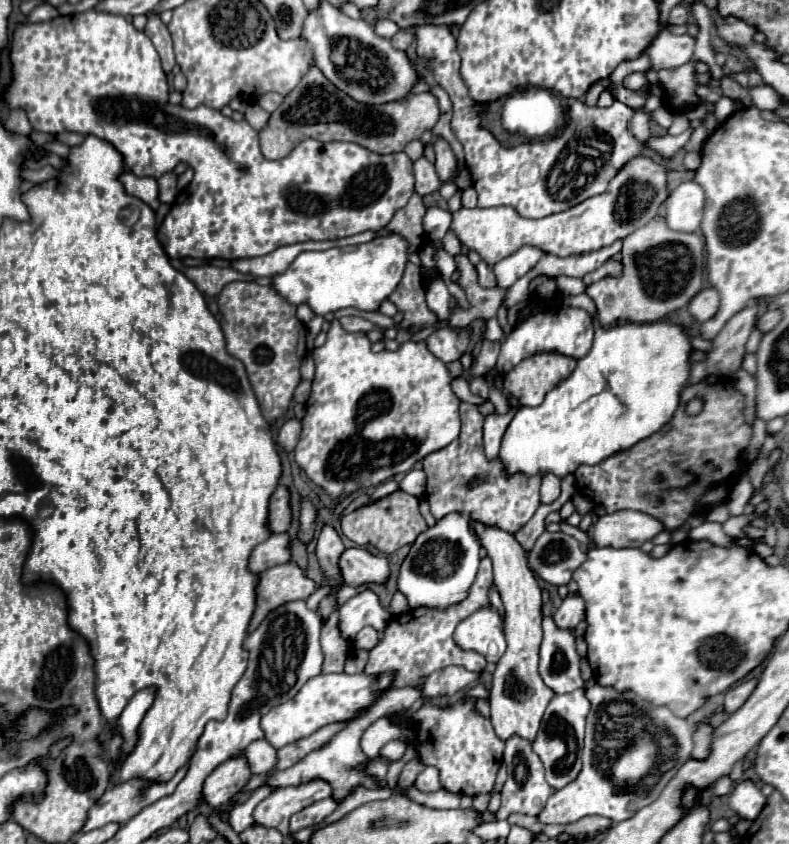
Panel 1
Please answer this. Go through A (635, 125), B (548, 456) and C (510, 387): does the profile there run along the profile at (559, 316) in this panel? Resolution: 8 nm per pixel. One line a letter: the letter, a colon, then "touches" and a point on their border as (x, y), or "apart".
A: apart
B: touches (591, 346)
C: touches (538, 353)

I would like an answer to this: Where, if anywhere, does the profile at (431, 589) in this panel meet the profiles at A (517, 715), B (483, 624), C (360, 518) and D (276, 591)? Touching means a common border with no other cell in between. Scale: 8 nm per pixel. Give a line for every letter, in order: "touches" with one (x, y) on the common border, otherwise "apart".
A: touches (479, 540)
B: apart
C: touches (417, 535)
D: apart

